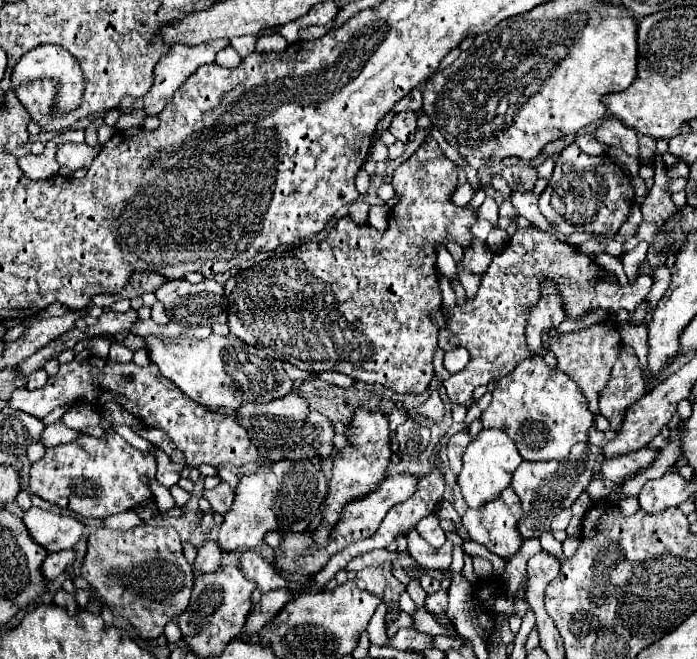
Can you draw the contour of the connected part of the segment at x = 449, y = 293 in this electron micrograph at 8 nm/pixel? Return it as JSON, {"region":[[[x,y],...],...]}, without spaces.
{"region":[[[440,277],[440,289],[442,289],[442,297],[444,297],[444,309],[452,309],[456,305],[456,295],[446,277]]]}

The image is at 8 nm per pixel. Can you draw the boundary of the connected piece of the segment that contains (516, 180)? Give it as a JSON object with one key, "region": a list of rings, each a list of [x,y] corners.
{"region":[[[510,165],[502,171],[502,177],[508,181],[512,191],[532,191],[538,173],[528,165]]]}

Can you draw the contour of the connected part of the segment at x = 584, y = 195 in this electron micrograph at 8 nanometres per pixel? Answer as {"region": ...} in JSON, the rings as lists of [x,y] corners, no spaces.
{"region":[[[576,143],[562,149],[556,157],[554,175],[538,199],[542,215],[552,227],[562,235],[570,233],[596,233],[596,235],[616,235],[620,225],[628,219],[630,207],[634,203],[634,187],[630,177],[614,163],[608,155],[586,155]]]}

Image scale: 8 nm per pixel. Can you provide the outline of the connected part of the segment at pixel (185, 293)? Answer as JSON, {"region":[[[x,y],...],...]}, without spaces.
{"region":[[[176,279],[176,281],[166,281],[158,291],[154,293],[160,303],[164,303],[166,315],[170,317],[172,323],[178,323],[182,327],[200,327],[200,325],[216,325],[216,323],[226,323],[228,317],[228,305],[224,301],[224,287],[222,283],[214,279],[204,279],[198,285],[188,283],[186,279]]]}

